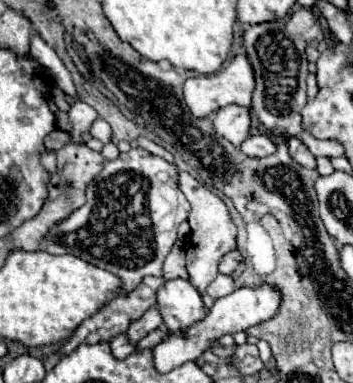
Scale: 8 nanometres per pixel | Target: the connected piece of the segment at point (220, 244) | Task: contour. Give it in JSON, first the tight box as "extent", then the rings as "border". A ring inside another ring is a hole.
{"extent":[179,171,235,295],"border":[[[179,171],[179,189],[185,193],[189,205],[191,205],[191,215],[189,215],[189,225],[191,225],[191,239],[187,243],[187,273],[189,281],[195,285],[195,289],[205,295],[209,283],[217,277],[217,263],[219,259],[235,249],[235,225],[229,217],[229,211],[225,203],[211,193],[207,187],[203,187],[195,177],[191,177],[185,171]]]}

